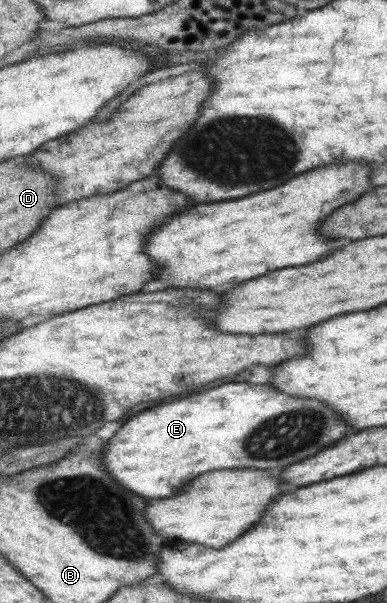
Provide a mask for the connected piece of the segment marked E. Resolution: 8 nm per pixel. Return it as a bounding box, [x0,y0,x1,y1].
[104,383,354,499]

